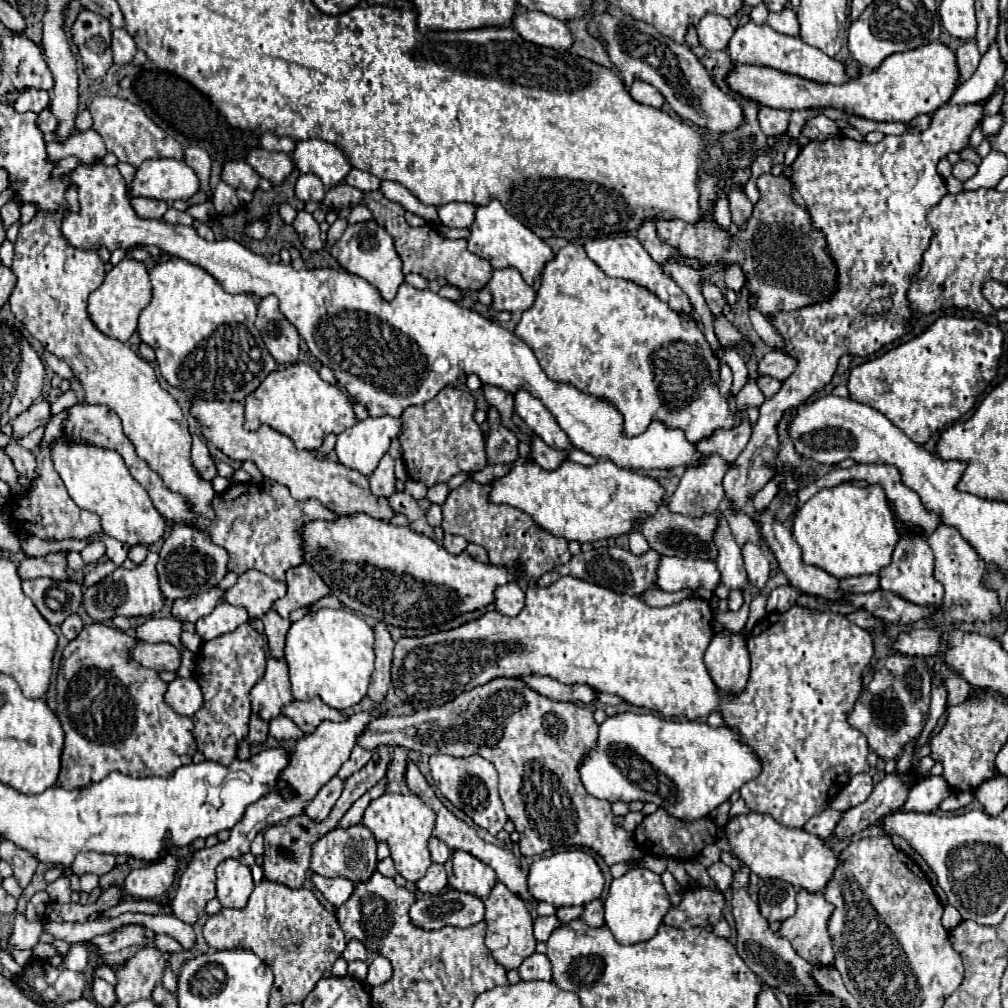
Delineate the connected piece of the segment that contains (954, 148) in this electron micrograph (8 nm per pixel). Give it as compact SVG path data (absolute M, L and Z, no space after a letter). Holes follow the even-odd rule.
M946 104L934 112L930 128L918 134L906 132L900 136L884 136L884 140L878 144L856 142L848 136L836 136L826 142L808 142L798 152L798 158L792 162L792 180L796 186L792 196L796 204L804 206L810 212L814 226L822 230L826 236L828 242L826 250L838 266L838 292L824 304L814 304L794 312L778 312L770 318L770 322L784 336L786 346L782 348L782 352L796 358L798 366L794 374L784 380L778 394L774 394L760 406L760 418L752 428L752 438L748 446L738 456L736 460L738 464L732 466L722 480L726 498L734 512L746 508L746 504L754 498L754 494L762 490L774 474L772 466L776 462L776 452L780 444L776 436L776 426L782 414L786 410L798 408L814 392L822 390L832 380L840 356L844 354L872 356L882 346L910 332L912 312L906 298L906 290L912 284L912 278L920 268L922 254L932 238L932 228L926 220L926 212L932 206L936 206L946 194L946 184L944 178L936 174L936 164L948 152L960 152L964 146L968 146L970 134L978 122L982 122L980 104L966 104L966 106ZM890 286L896 288L892 296L890 296Z

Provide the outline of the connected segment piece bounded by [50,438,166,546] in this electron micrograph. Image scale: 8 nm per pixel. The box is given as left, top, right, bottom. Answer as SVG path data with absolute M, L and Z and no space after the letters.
M64 438L54 440L50 448L52 448L54 468L64 480L70 498L80 508L100 516L104 534L128 546L136 546L136 544L152 546L166 534L166 520L154 508L148 492L130 476L118 452L86 446L82 442L72 442Z

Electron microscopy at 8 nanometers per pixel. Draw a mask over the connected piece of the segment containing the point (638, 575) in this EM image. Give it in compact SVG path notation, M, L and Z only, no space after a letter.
M614 546L614 548L592 548L592 550L586 550L578 556L572 556L572 560L568 564L562 564L562 566L554 568L552 572L546 572L536 584L544 588L562 576L574 576L574 578L580 578L580 580L586 580L592 584L600 584L604 588L612 588L616 592L628 592L628 594L642 596L644 590L656 588L658 562L660 562L660 554L654 550L648 550L640 556L636 556L630 550L624 550L618 546Z

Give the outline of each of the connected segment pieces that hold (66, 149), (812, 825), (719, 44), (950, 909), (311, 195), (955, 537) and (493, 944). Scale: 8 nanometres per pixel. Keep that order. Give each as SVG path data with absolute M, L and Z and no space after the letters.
M96 130L74 134L62 144L60 142L48 142L46 148L48 148L48 154L54 162L68 158L68 156L76 156L82 162L94 164L94 162L100 162L106 154L106 146L104 146L104 142Z
M826 808L822 814L818 816L812 816L806 824L804 824L804 830L808 834L814 834L818 838L830 838L832 836L832 830L836 826L836 822L840 820L842 812L836 812L832 808Z
M706 14L698 26L698 38L700 44L708 50L726 50L730 38L734 36L734 28L730 26L728 18L718 14Z
M946 906L946 908L944 908L944 916L942 916L942 926L944 926L946 930L952 930L952 928L958 926L960 922L962 922L960 912L958 912L954 906Z
M300 174L300 178L296 180L294 192L296 192L296 198L300 198L302 202L308 202L308 200L322 202L324 198L324 186L320 178L314 174Z
M940 524L934 534L928 536L928 544L936 558L934 576L938 582L942 582L946 596L942 608L938 608L932 616L932 624L950 626L956 622L992 622L1004 618L1004 608L998 600L998 592L988 588L984 584L986 578L986 564L978 556L978 552L960 536L960 532L954 526Z
M496 882L490 896L484 900L484 906L486 906L484 922L488 924L488 930L486 930L488 950L492 952L494 960L498 964L502 964L506 970L518 968L524 958L534 954L534 948L536 948L536 940L532 934L532 918L530 918L530 912L526 908L524 900L518 898L518 894L510 892L504 884Z

